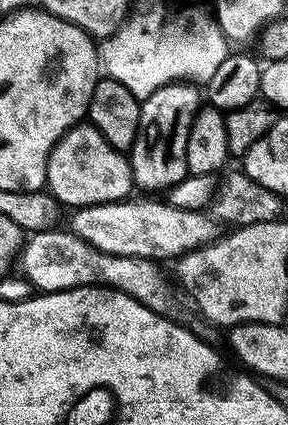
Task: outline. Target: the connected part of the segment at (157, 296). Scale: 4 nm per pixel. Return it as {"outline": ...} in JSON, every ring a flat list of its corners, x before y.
{"outline":[[71,229,58,230,29,234,24,244,22,252,24,275,36,286,37,292,69,291,75,287,112,287,116,291,134,297,134,301,146,305,146,309,154,313,169,317,179,316,180,299,176,296,177,288,170,275,168,280,167,273,160,268,163,266,157,260,102,253,102,249,90,245]]}

